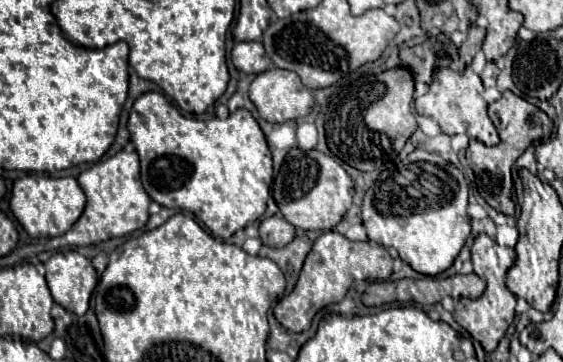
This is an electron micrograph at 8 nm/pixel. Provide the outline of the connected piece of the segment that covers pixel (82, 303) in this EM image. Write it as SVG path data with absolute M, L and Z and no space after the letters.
M77 251L55 253L47 263L47 285L55 303L75 315L89 309L91 295L97 285L97 273L91 261Z

